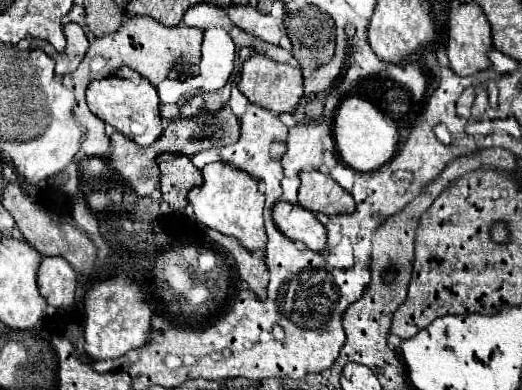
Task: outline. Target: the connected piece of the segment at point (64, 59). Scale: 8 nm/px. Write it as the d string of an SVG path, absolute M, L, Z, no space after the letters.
M67 23L63 27L63 33L67 37L67 47L65 47L63 53L55 53L53 47L47 41L41 41L41 39L31 41L33 49L43 49L55 61L55 73L57 75L67 75L67 73L75 71L79 67L79 63L83 61L83 57L87 53L87 47L89 47L89 41L87 41L81 25Z

